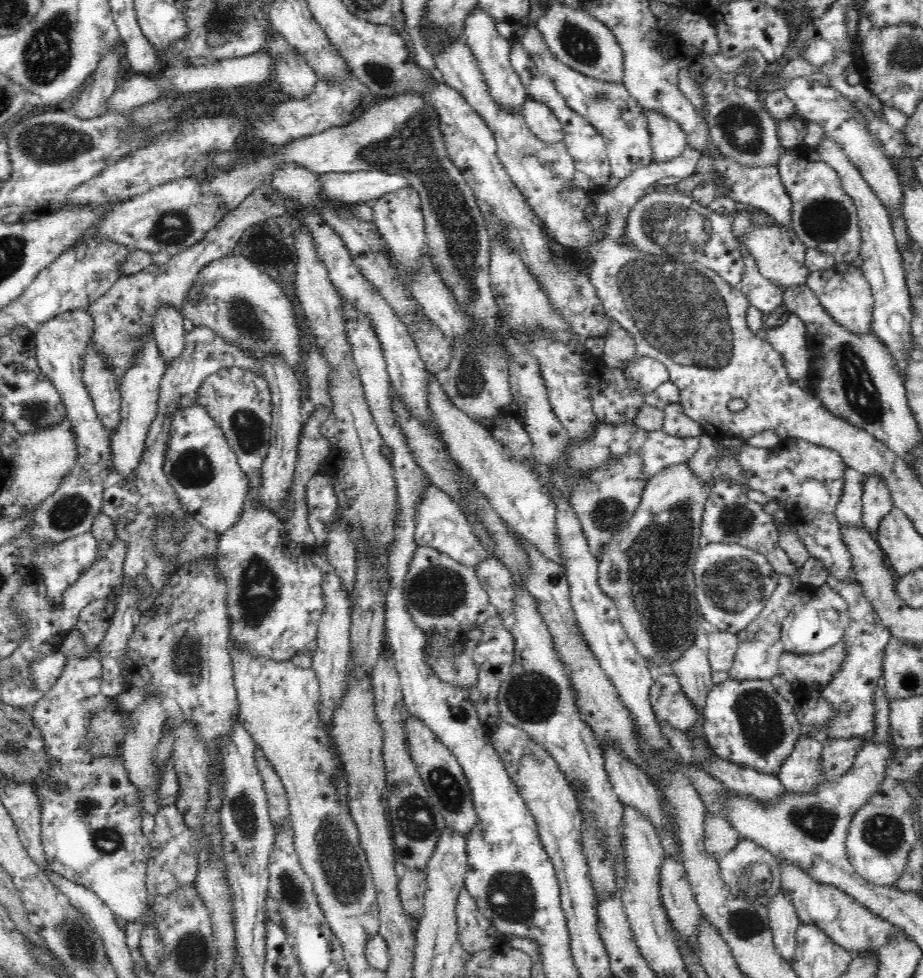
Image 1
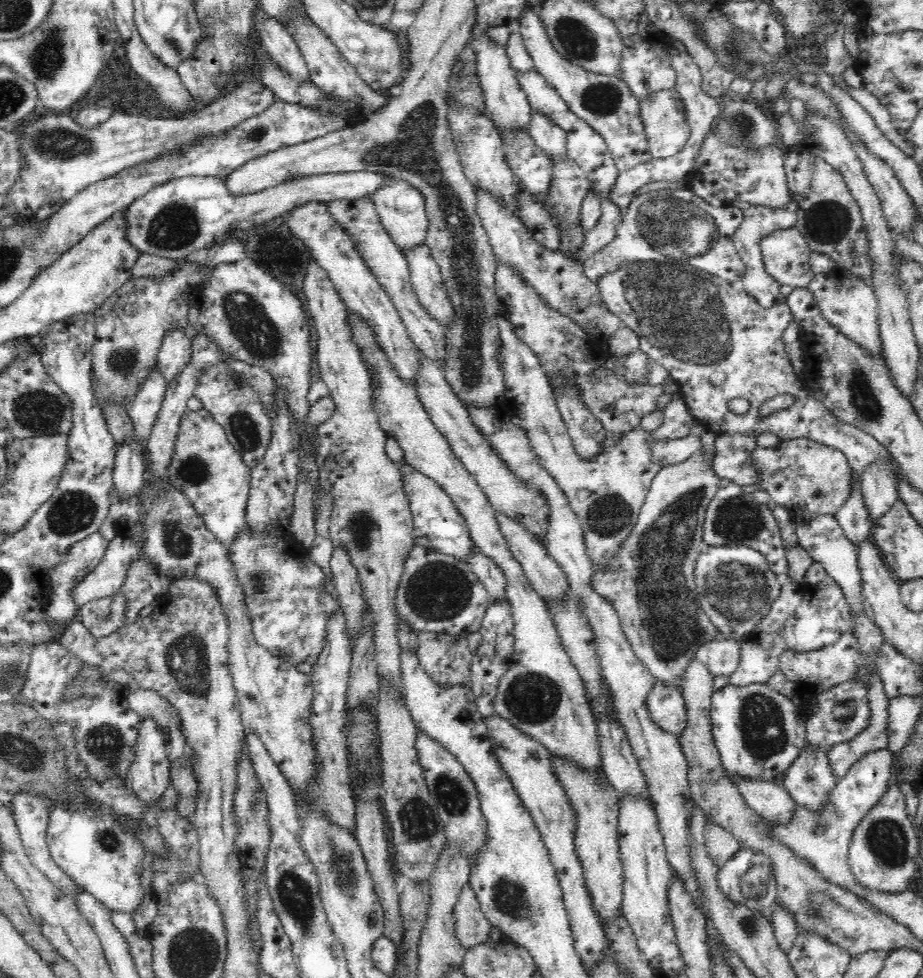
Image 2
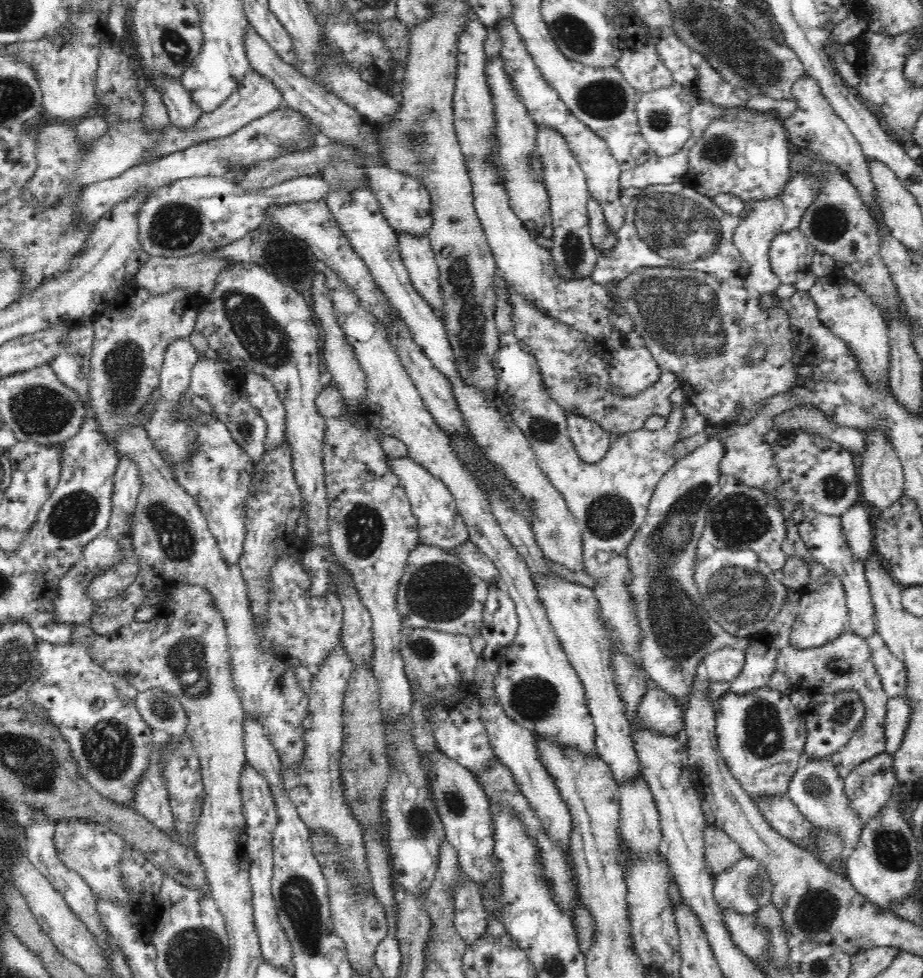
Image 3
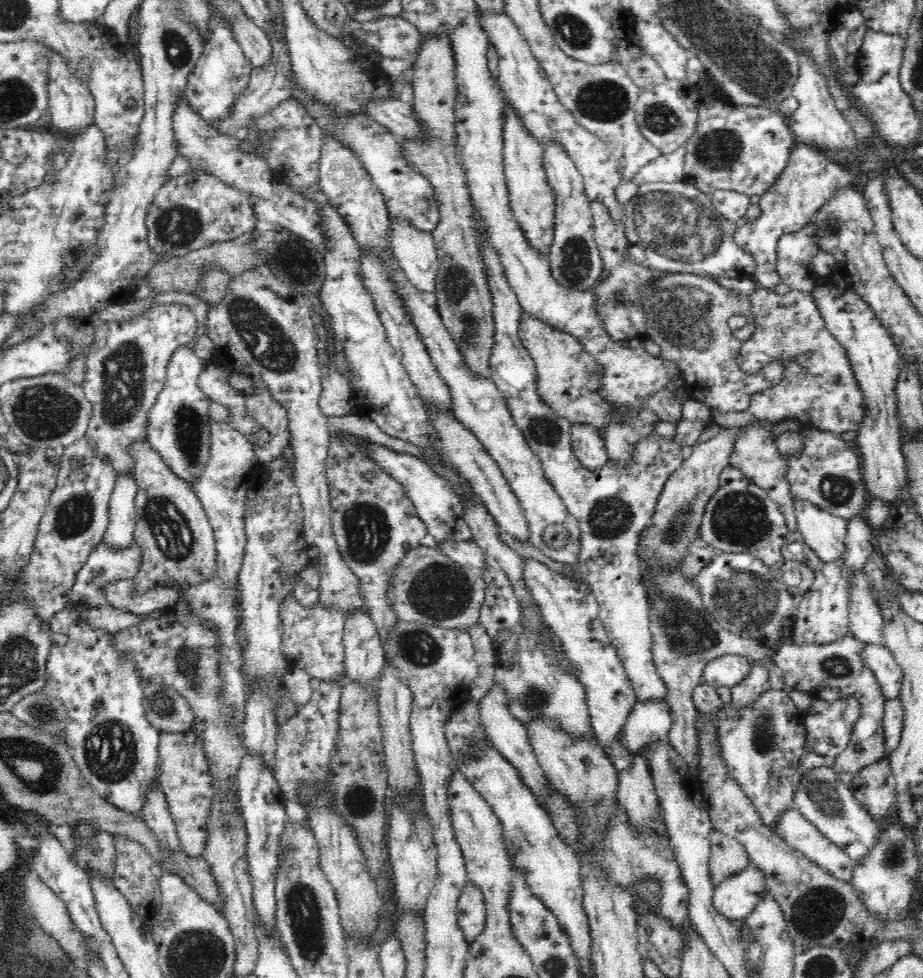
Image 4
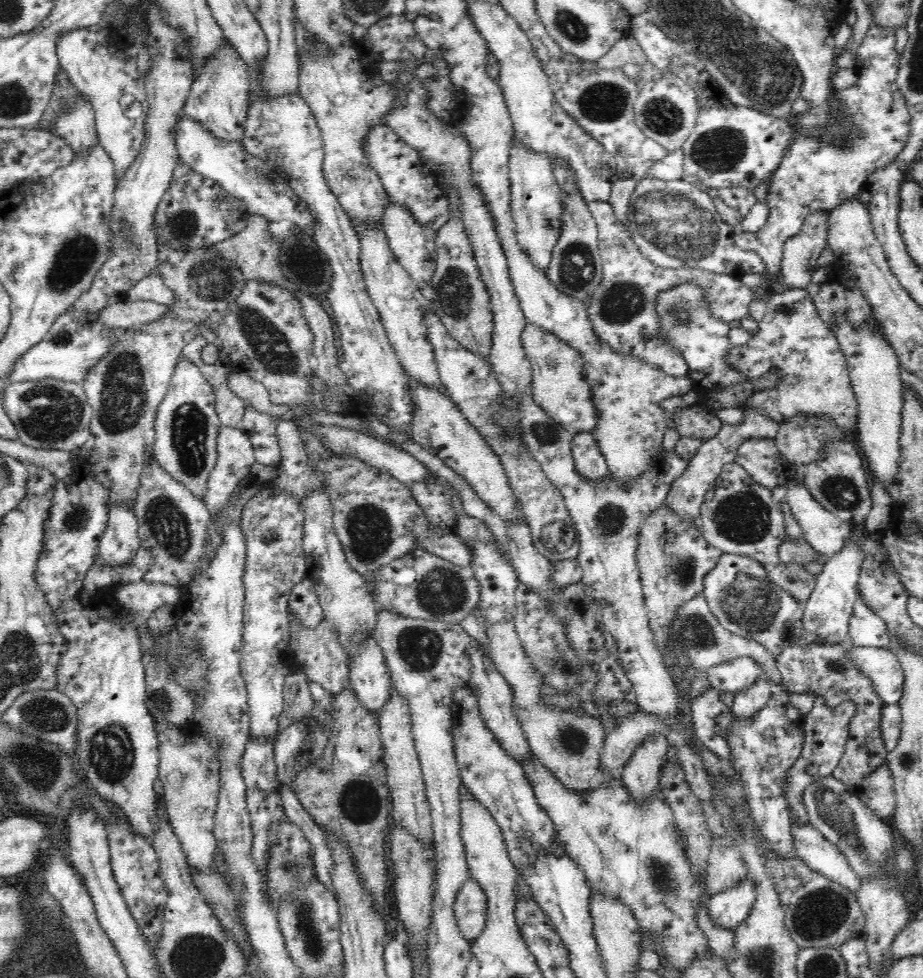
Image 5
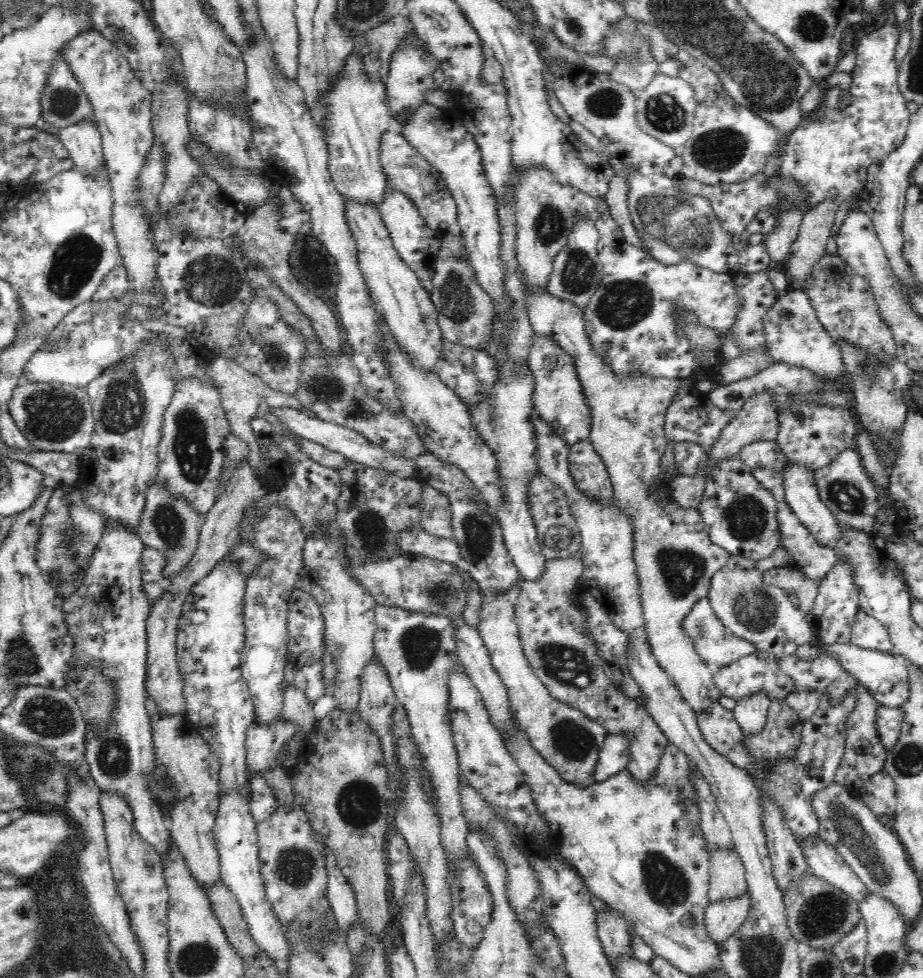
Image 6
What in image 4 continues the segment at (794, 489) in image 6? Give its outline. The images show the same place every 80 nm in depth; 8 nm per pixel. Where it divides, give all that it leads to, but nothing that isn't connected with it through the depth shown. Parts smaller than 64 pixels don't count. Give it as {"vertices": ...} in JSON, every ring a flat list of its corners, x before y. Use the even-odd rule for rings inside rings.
{"vertices":[[807,500,794,501,797,530,804,542,825,562,844,556,847,520,834,516,810,504]]}

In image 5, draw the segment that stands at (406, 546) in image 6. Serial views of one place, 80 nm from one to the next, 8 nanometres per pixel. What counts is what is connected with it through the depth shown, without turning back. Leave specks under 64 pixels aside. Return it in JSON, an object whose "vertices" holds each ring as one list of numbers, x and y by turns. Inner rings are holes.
{"vertices":[[432,532,428,538,416,544,416,548,418,547,463,567,470,567,474,558,470,547,466,547,456,534,438,536]]}

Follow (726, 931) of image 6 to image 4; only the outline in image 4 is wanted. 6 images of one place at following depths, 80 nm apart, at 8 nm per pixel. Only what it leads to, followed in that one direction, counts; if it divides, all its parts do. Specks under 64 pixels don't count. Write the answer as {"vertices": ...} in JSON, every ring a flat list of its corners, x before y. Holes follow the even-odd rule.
{"vertices":[[748,863,740,872,720,881,712,902,726,919,744,921,766,896,767,890,766,875,754,863]]}

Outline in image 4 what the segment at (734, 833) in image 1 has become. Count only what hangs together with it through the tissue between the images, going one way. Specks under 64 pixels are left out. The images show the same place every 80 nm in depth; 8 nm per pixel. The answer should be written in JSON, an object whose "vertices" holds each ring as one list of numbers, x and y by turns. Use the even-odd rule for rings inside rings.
{"vertices":[[716,829,710,831,708,838,711,848,710,879,716,887,724,878,740,872,750,859,744,846,735,838]]}

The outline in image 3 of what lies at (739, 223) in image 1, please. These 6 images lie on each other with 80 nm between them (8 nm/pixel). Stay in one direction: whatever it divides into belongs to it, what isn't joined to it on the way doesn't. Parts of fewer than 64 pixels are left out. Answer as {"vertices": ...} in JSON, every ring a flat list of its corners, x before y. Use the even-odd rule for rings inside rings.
{"vertices":[[799,229,781,232,772,239,769,248,770,267,782,284,791,284,796,290,806,292,817,279,811,270,816,252]]}

